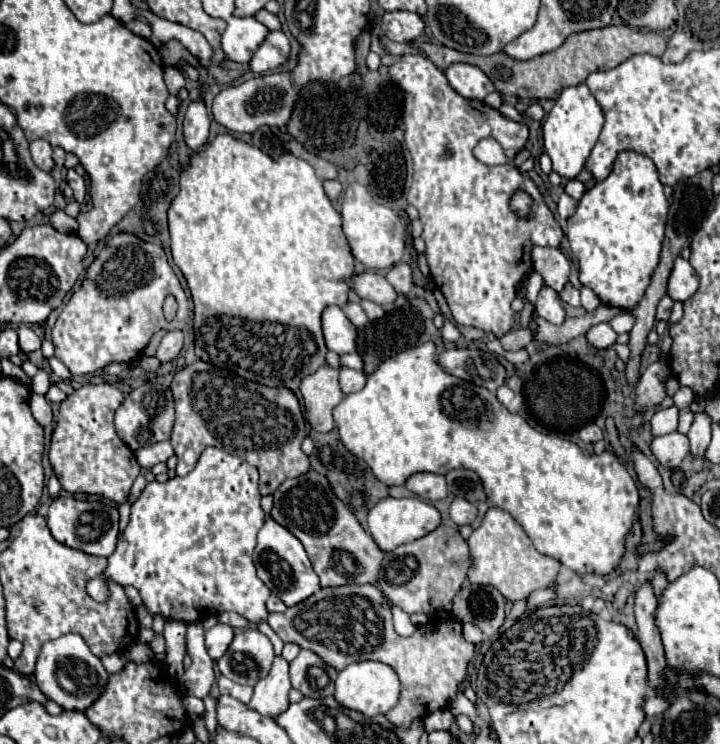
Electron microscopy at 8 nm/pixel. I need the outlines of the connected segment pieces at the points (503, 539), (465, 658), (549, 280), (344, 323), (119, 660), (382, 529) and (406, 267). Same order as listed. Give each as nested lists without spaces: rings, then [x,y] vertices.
[[[492,506],[486,512],[482,524],[468,538],[468,546],[474,558],[474,564],[468,572],[468,580],[472,584],[490,584],[498,588],[500,594],[510,602],[524,600],[530,592],[556,584],[560,562],[556,558],[540,554],[532,546],[522,526],[502,508]]]
[[[374,584],[320,588],[314,596],[286,612],[270,614],[268,624],[282,642],[294,642],[300,648],[318,652],[318,656],[338,672],[360,660],[378,660],[392,666],[400,676],[402,694],[386,718],[398,728],[410,728],[414,720],[424,720],[436,710],[450,708],[476,650],[474,644],[462,636],[462,622],[454,618],[434,626],[418,626],[408,638],[398,636],[392,626],[390,604]]]
[[[534,248],[534,272],[544,278],[544,284],[562,292],[570,284],[570,260],[556,248]]]
[[[338,306],[326,308],[326,312],[322,314],[322,328],[324,328],[324,338],[326,338],[328,350],[332,350],[336,354],[356,352],[358,332],[356,332],[354,324],[350,324],[350,320],[342,312],[342,308],[338,308]]]
[[[112,654],[112,656],[104,656],[104,658],[102,658],[104,668],[106,668],[108,672],[112,672],[112,674],[120,672],[120,670],[126,666],[126,662],[128,662],[128,660],[126,660],[122,654]]]
[[[388,496],[386,500],[380,500],[368,514],[370,534],[384,552],[392,552],[400,544],[408,544],[426,536],[438,524],[440,524],[440,512],[432,504],[426,504],[418,498],[390,498]]]
[[[400,262],[400,264],[392,266],[392,270],[388,272],[386,278],[392,286],[396,286],[398,294],[408,294],[412,288],[412,264]]]

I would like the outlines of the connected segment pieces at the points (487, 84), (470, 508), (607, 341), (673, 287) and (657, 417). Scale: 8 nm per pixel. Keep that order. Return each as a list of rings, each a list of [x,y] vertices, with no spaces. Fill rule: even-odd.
[[[452,64],[446,72],[450,86],[464,98],[484,100],[490,92],[494,92],[492,80],[472,64]]]
[[[456,498],[450,506],[450,518],[460,526],[460,524],[472,524],[476,520],[476,506],[470,504],[468,500]]]
[[[596,324],[592,326],[586,333],[587,341],[598,348],[598,350],[606,350],[616,342],[616,332],[608,326],[608,324]]]
[[[678,256],[668,280],[668,296],[674,302],[686,302],[696,290],[698,290],[698,276],[694,268],[690,266],[688,260]]]
[[[670,406],[666,410],[658,410],[652,418],[652,434],[654,436],[664,436],[668,432],[674,432],[678,428],[678,416],[680,416],[680,408],[678,406]]]

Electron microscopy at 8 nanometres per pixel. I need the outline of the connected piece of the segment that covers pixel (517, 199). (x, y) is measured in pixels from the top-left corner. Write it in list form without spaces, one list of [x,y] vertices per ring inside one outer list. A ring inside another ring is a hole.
[[[514,192],[512,198],[510,198],[510,208],[520,216],[520,218],[528,218],[532,206],[531,197],[528,196],[528,192]]]

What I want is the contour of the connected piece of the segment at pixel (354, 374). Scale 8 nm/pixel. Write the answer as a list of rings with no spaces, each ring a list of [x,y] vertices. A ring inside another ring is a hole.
[[[342,368],[340,370],[340,388],[344,394],[352,394],[362,390],[366,384],[366,374],[352,370],[352,368]]]

